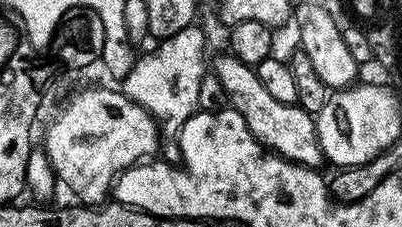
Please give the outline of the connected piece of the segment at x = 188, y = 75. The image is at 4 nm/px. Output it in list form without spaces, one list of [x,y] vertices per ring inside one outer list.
[[[199,24],[189,25],[184,28],[182,31],[178,31],[176,35],[172,35],[167,38],[163,38],[157,45],[159,45],[156,49],[152,50],[148,55],[142,56],[142,54],[135,60],[134,65],[131,67],[128,75],[121,80],[120,83],[120,91],[125,94],[130,101],[137,103],[138,105],[144,107],[145,110],[149,111],[155,117],[155,120],[159,123],[159,128],[161,129],[160,133],[160,157],[161,160],[168,162],[170,165],[181,166],[182,163],[182,152],[180,151],[180,147],[178,145],[178,132],[182,129],[183,124],[190,118],[193,117],[194,114],[199,110],[199,101],[198,95],[200,94],[200,83],[202,83],[202,79],[208,71],[208,57],[206,61],[206,35],[199,28]]]

